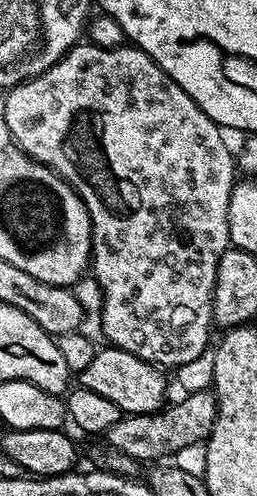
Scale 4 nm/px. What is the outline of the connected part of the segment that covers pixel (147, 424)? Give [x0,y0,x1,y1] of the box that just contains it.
[106,390,216,461]

